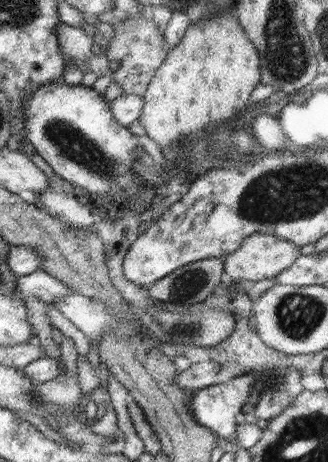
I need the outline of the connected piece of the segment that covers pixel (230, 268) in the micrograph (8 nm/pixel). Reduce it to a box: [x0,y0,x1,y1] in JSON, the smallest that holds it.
[223,233,301,286]

